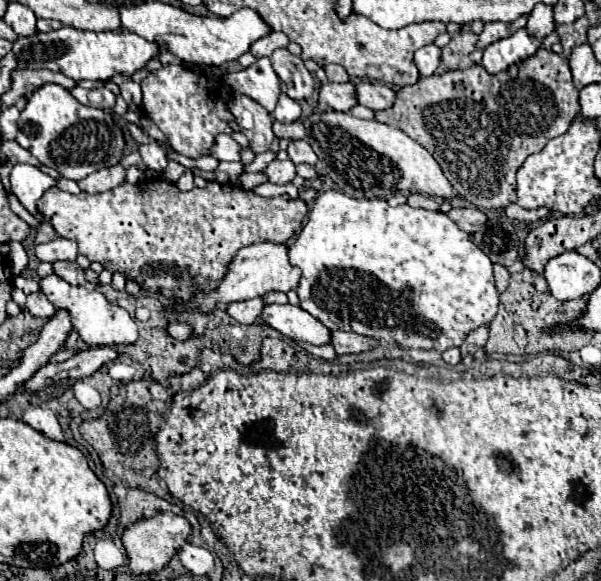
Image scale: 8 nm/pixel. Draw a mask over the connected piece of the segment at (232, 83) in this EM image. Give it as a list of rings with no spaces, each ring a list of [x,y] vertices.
[[[267,57],[257,59],[255,65],[243,69],[239,73],[229,73],[223,79],[235,93],[237,93],[237,83],[247,83],[245,95],[249,95],[253,101],[261,103],[269,113],[273,113],[275,103],[281,95],[281,89],[279,89],[279,77],[271,69],[271,63]]]

